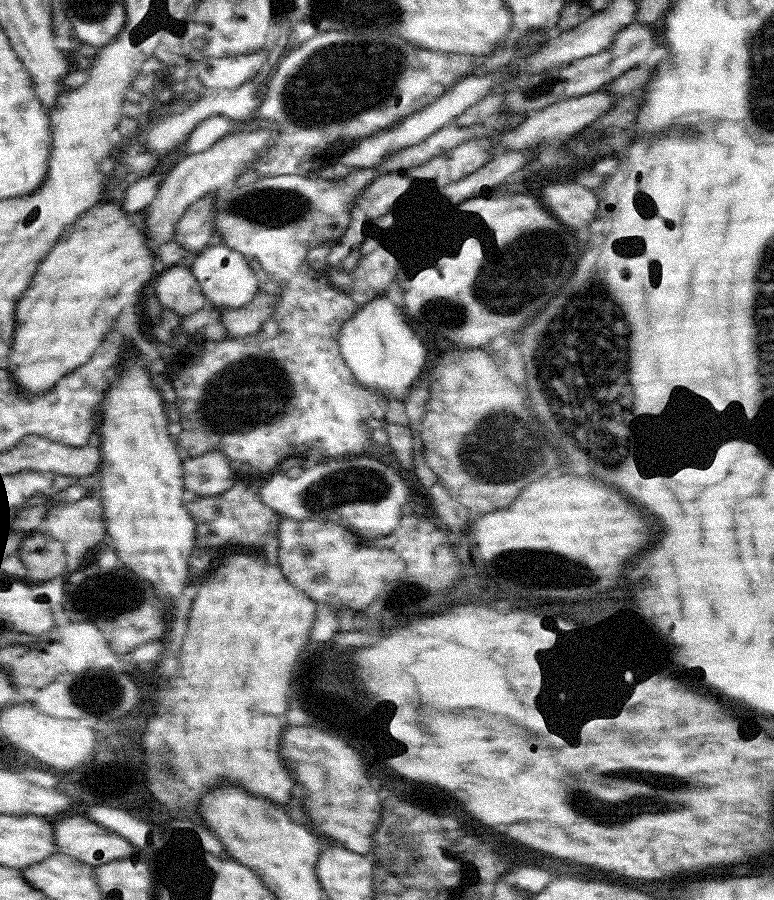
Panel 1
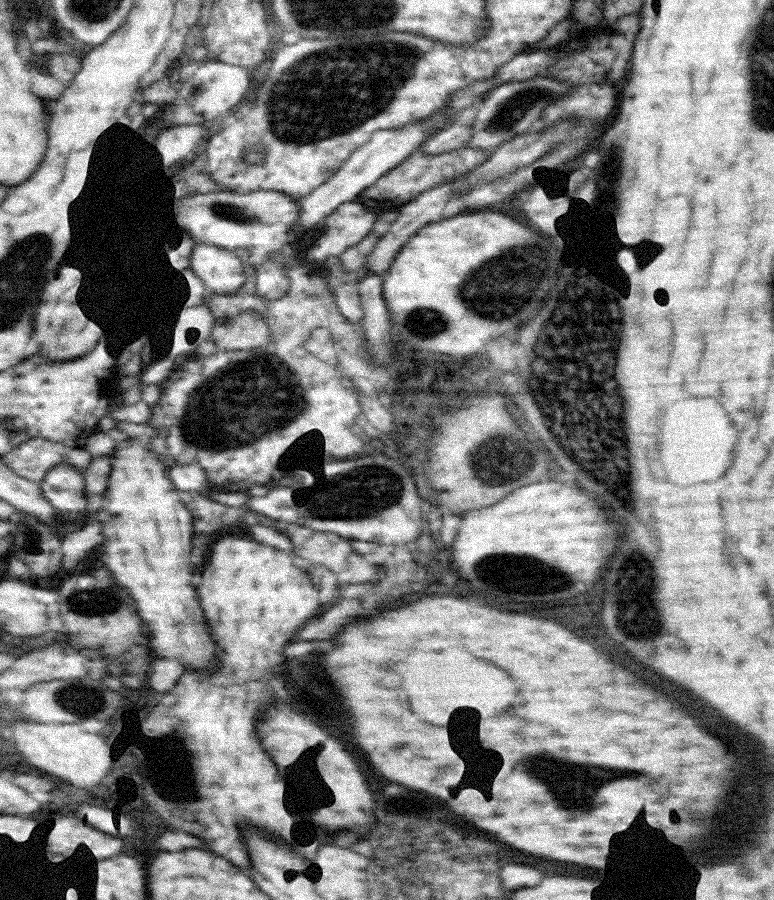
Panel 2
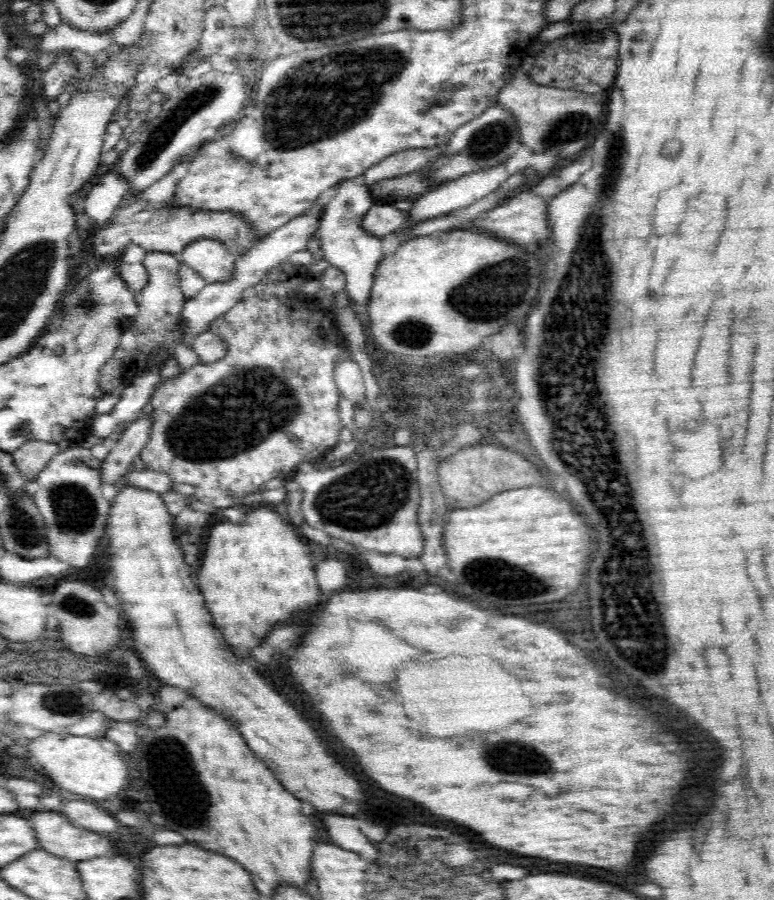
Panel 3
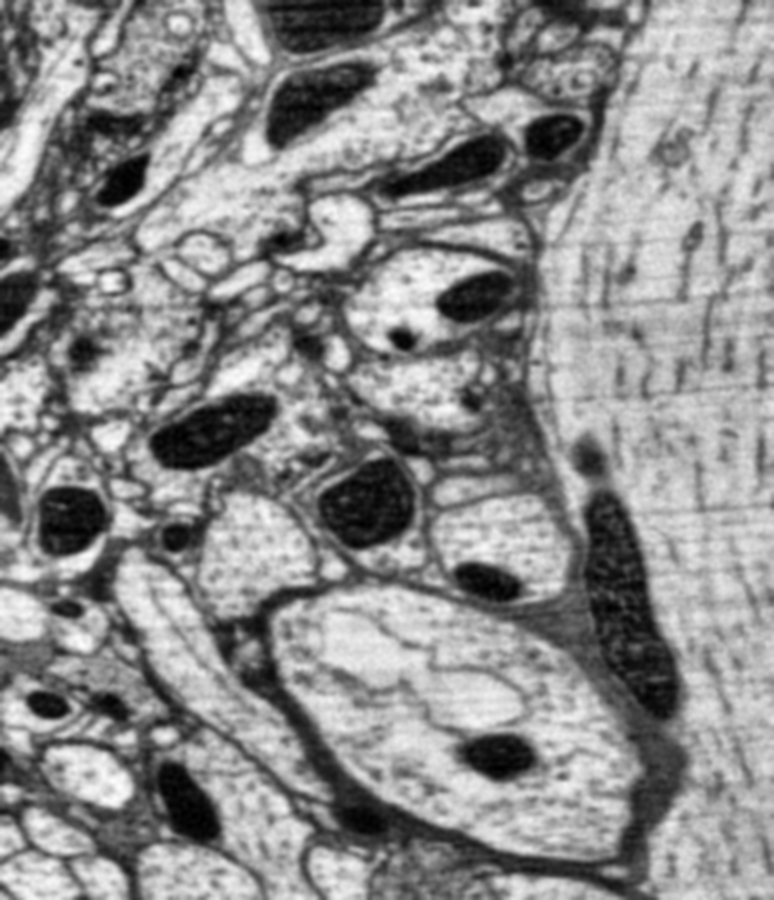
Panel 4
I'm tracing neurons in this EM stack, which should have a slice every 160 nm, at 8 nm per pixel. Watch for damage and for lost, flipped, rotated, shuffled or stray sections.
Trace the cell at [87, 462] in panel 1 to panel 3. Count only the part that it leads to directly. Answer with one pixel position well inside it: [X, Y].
[32, 457]

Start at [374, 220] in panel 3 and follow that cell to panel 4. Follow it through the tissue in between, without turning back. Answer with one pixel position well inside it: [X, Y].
[432, 217]

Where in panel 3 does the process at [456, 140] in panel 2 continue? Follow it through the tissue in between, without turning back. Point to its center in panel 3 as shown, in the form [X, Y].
[393, 167]

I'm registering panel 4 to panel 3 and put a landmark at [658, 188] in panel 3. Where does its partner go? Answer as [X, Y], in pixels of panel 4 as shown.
[658, 188]

